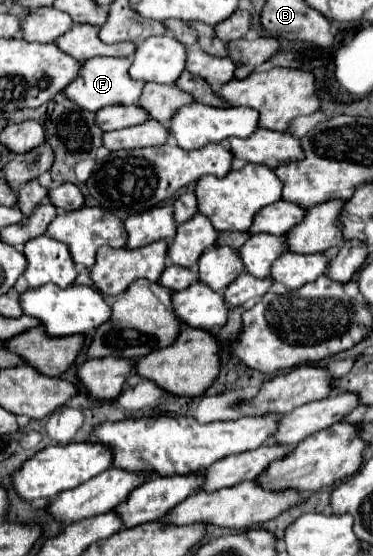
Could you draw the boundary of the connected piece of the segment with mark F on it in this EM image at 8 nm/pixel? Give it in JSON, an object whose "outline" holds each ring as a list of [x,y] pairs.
{"outline":[[[94,57],[88,59],[86,63],[82,63],[82,69],[78,73],[78,77],[66,87],[66,97],[72,99],[76,105],[80,105],[82,109],[88,111],[98,111],[106,105],[134,105],[138,103],[140,95],[142,95],[142,87],[146,83],[130,79],[130,59],[124,57]]]}

